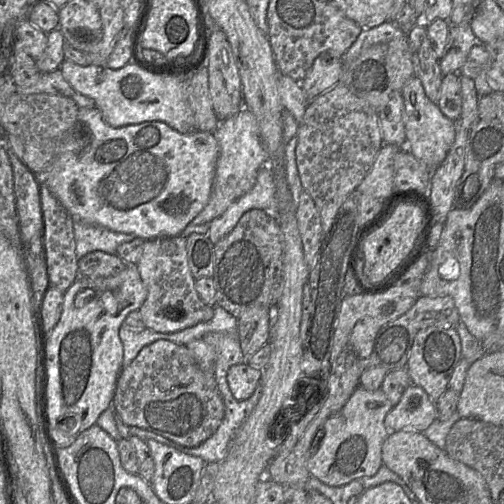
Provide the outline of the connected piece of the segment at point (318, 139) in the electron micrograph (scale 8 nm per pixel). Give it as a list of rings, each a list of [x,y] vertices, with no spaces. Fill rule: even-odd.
[[[339,82],[309,101],[296,138],[301,183],[315,202],[325,237],[339,208],[368,174],[383,145],[378,112]]]

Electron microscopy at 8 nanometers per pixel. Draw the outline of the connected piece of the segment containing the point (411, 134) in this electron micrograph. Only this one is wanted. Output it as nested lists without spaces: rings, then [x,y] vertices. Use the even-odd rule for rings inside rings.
[[[414,75],[402,88],[404,102],[404,125],[406,146],[430,171],[437,168],[446,158],[456,135],[456,122],[447,118],[437,103],[426,96],[420,79]]]

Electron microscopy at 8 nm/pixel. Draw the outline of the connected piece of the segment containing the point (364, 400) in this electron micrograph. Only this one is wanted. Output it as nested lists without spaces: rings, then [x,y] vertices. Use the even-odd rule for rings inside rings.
[[[358,386],[341,410],[330,416],[325,421],[323,430],[317,432],[307,460],[307,469],[310,474],[329,486],[343,486],[355,479],[375,475],[383,465],[381,458],[382,444],[389,435],[389,431],[384,425],[384,419],[392,407],[381,389],[368,391]]]

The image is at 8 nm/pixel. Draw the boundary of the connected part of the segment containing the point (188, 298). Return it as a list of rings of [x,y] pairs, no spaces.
[[[177,235],[146,240],[141,257],[135,265],[147,289],[146,300],[139,308],[139,313],[146,328],[161,333],[174,333],[212,319],[214,307],[205,304],[195,289],[196,279],[189,268],[185,237]]]

